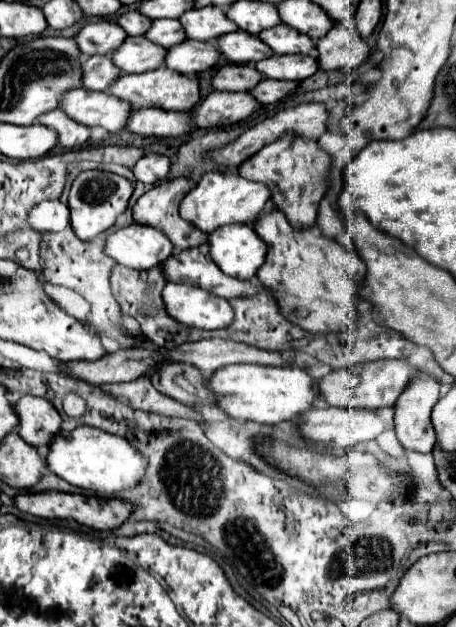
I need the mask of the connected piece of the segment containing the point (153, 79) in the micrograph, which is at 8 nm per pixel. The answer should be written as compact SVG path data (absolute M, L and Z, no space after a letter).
M157 68L151 72L143 72L143 74L123 74L119 76L109 88L107 94L129 102L133 110L139 108L161 108L161 110L191 110L193 104L199 102L199 84L193 76L183 76L179 72L167 70L167 68Z

